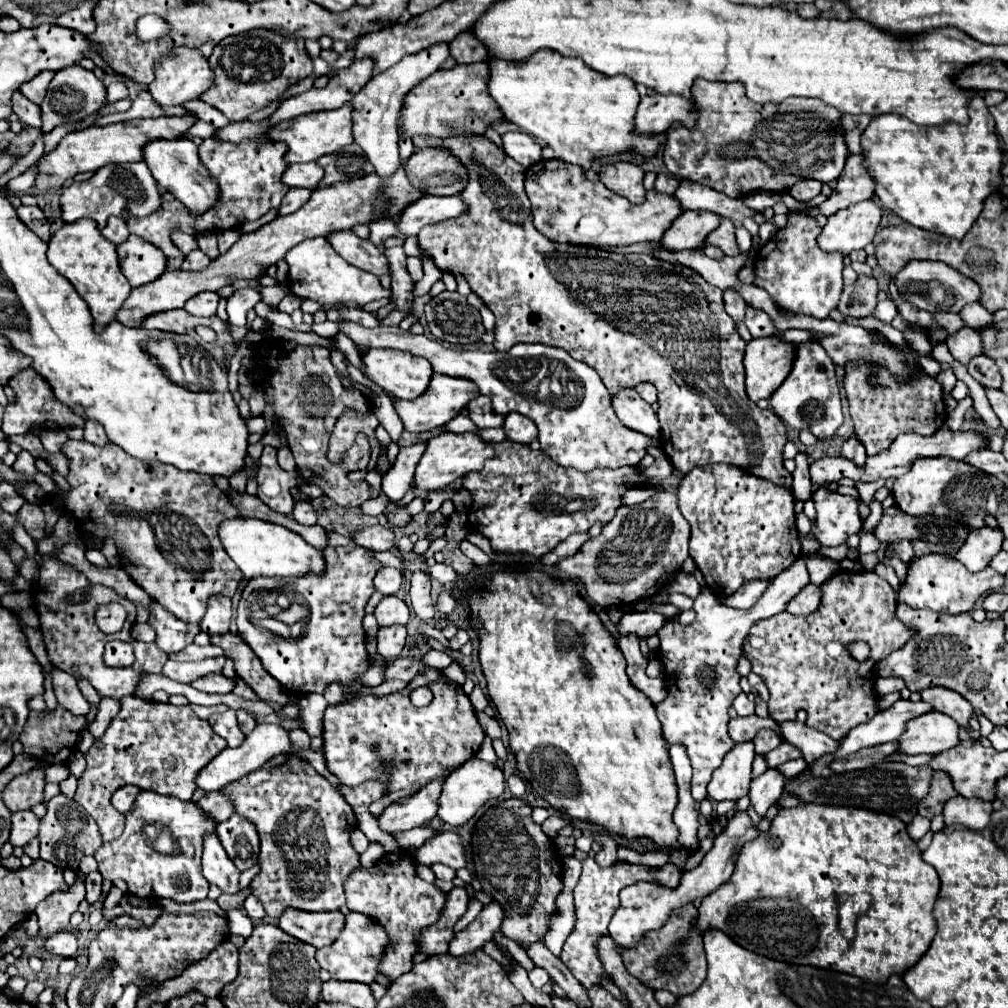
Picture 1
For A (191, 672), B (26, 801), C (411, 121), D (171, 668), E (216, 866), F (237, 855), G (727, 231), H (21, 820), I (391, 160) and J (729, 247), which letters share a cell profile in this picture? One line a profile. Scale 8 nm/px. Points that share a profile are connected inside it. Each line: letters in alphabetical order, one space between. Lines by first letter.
A D
B
C
E
F
G J
H
I

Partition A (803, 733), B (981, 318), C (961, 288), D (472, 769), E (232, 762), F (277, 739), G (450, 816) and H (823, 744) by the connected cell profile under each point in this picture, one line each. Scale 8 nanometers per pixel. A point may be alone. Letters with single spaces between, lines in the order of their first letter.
A H
B
C
D G
E F

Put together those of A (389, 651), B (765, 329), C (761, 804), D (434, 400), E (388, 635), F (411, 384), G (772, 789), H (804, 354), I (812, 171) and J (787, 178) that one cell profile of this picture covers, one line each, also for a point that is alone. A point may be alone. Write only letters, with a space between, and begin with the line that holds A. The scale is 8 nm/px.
A E
B
C G
D
F
H
I J

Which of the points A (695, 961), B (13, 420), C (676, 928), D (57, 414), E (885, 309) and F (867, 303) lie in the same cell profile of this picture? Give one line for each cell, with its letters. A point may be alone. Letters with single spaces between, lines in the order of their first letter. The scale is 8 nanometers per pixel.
A C
B D
E
F

